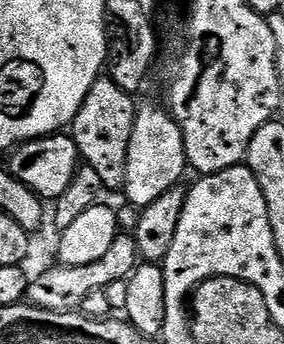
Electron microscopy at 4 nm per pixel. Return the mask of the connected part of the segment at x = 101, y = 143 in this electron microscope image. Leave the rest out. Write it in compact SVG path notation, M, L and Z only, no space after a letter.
M101 78L93 82L81 110L77 110L75 120L69 125L69 134L77 142L79 159L83 164L93 166L93 171L100 176L104 189L122 189L125 170L129 162L129 138L133 138L133 122L137 104L134 104L132 93L121 90L117 82Z

